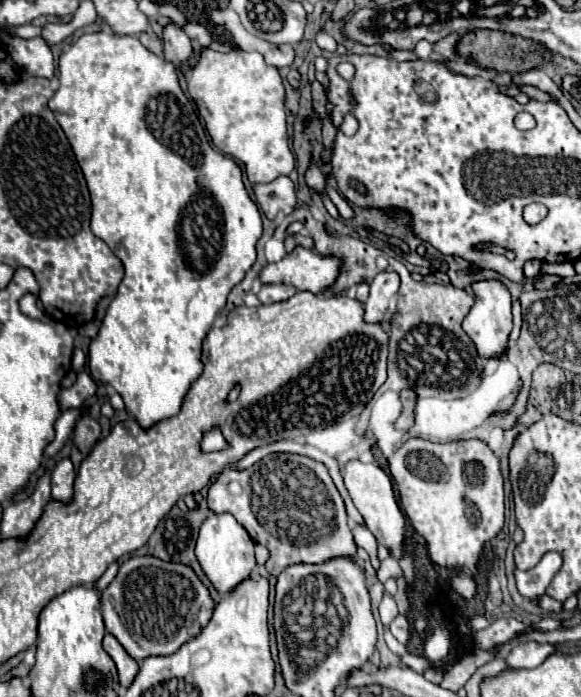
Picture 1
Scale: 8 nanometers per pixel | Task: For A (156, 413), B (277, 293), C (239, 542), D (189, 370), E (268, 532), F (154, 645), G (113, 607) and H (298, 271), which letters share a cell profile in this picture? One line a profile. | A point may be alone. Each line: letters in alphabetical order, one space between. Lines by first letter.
A D
B
C
E
F G
H

